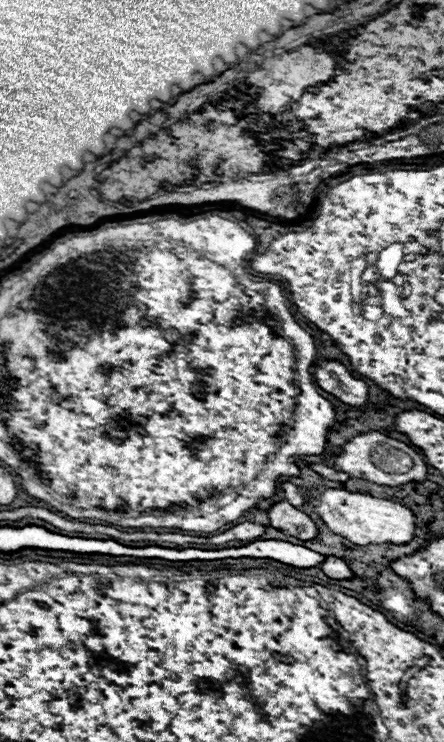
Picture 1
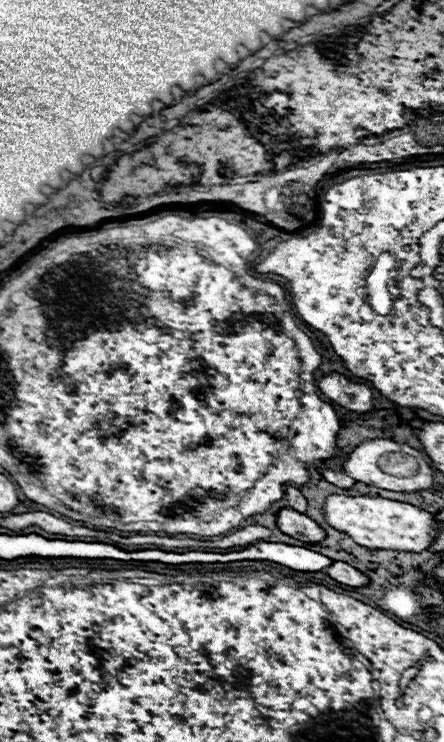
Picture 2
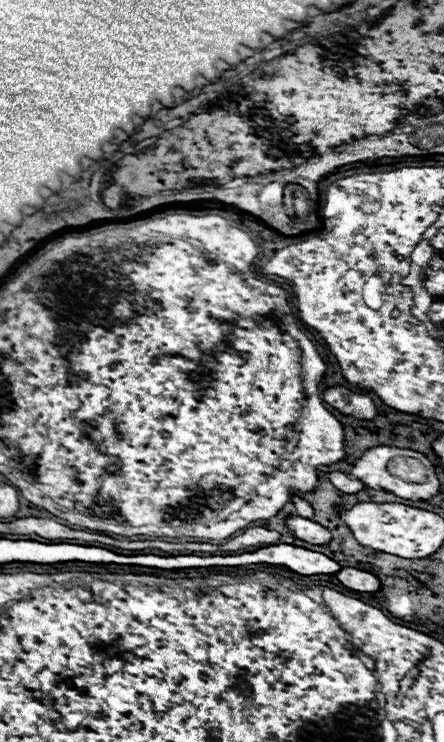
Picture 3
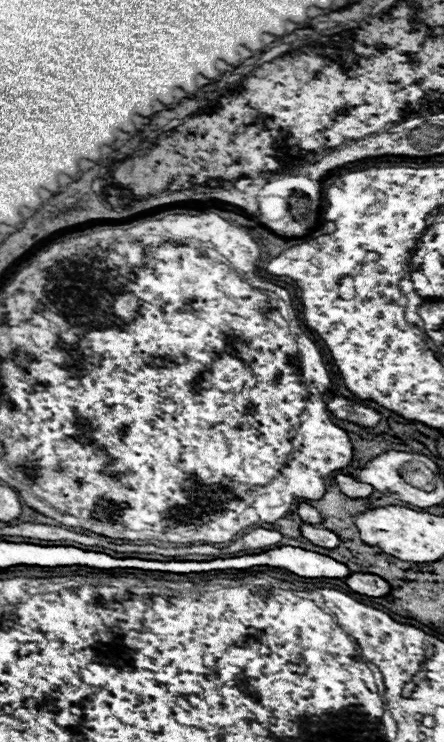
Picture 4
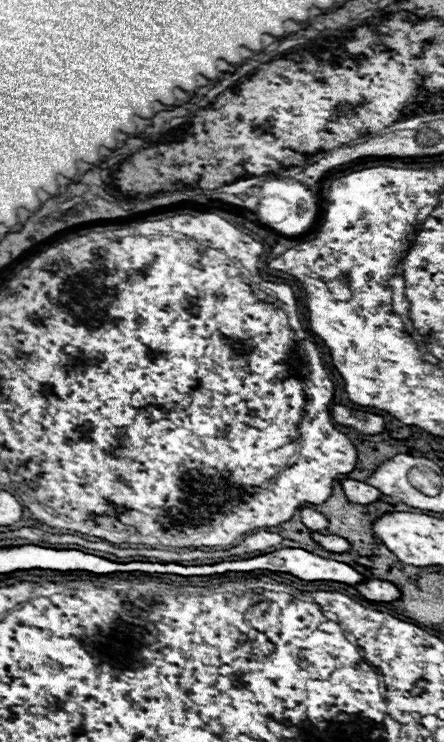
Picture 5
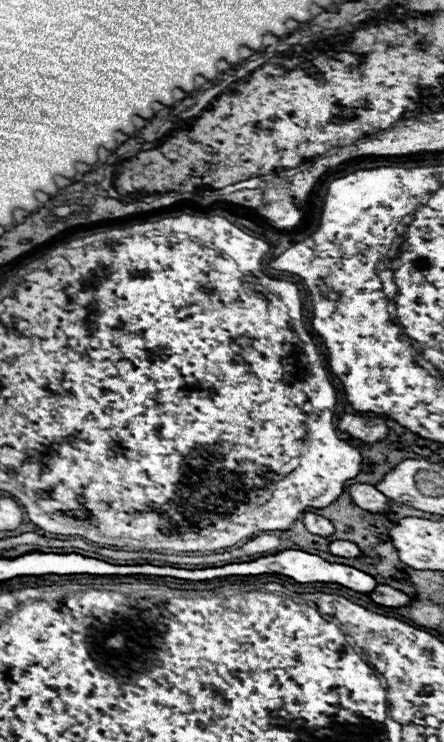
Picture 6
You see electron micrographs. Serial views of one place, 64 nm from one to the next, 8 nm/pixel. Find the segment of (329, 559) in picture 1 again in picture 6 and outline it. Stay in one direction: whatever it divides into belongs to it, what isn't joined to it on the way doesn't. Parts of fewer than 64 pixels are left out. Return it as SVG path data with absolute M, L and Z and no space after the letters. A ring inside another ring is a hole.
M378 584L370 594L368 594L374 602L378 604L384 604L384 606L408 606L410 604L410 598L400 592L400 590L394 590L392 586L388 584Z

